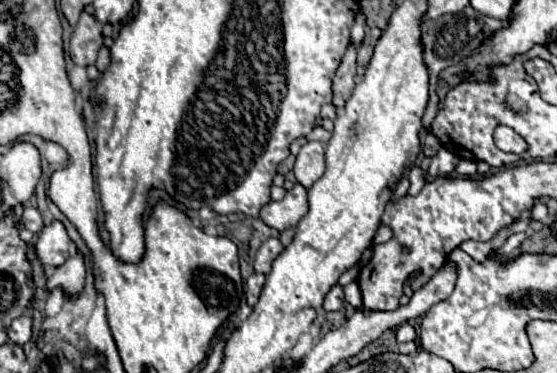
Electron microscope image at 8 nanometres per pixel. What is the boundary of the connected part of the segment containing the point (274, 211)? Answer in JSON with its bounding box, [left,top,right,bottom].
[260,182,308,232]

